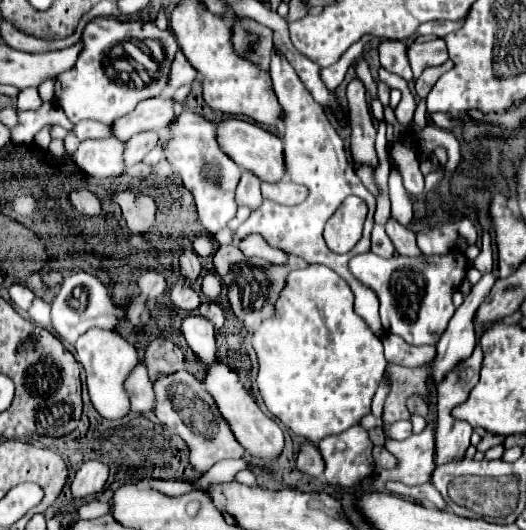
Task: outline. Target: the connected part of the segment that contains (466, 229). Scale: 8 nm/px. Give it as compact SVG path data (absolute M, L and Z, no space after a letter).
M463 218L463 220L459 222L459 228L457 228L457 230L459 230L461 236L467 238L469 244L475 244L475 240L477 240L477 232L475 232L475 226L473 226L467 218Z

